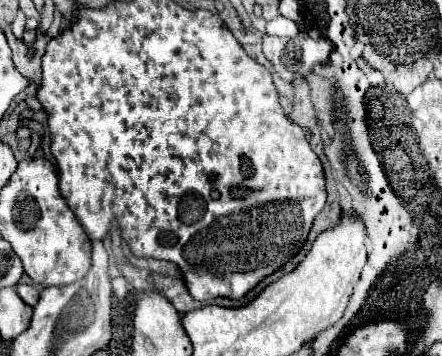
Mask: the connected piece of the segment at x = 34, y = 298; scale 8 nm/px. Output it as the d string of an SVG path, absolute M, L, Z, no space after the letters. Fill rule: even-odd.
M16 285L16 293L30 307L34 307L38 303L38 297L40 297L40 293L38 293L38 289L34 285Z

